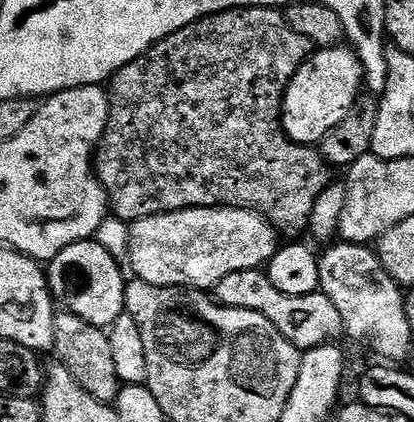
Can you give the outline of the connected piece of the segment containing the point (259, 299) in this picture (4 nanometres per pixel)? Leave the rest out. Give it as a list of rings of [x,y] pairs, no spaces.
[[[262,269],[232,271],[232,275],[220,279],[212,293],[222,305],[264,315],[264,319],[268,319],[268,323],[272,323],[272,327],[284,335],[284,339],[303,351],[337,342],[337,337],[344,333],[340,311],[336,311],[336,306],[332,304],[332,299],[328,299],[328,295],[320,291],[308,295],[284,295],[284,291],[272,283],[269,272]]]

